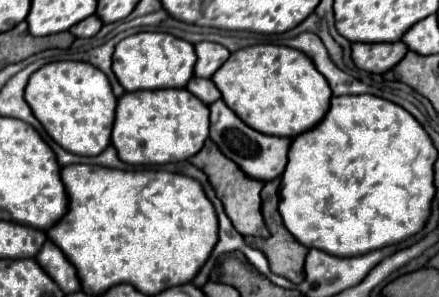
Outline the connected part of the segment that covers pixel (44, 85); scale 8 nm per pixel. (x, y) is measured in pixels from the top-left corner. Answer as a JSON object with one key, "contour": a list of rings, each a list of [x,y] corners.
{"contour":[[[52,62],[36,70],[24,92],[34,116],[44,130],[68,152],[80,156],[98,156],[110,144],[116,96],[108,78],[88,62]]]}

